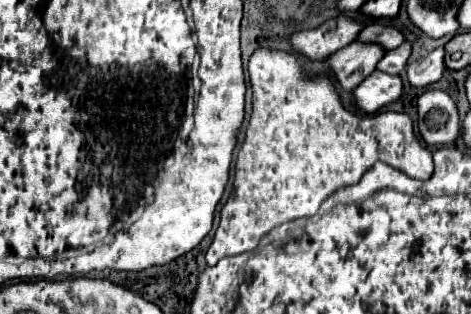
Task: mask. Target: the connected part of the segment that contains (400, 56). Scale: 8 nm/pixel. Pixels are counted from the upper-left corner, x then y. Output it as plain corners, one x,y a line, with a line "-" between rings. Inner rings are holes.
406,41
398,49
386,51
386,57
382,57
382,61
378,63
378,69
390,75
400,75
406,69
410,53
412,53
412,43

